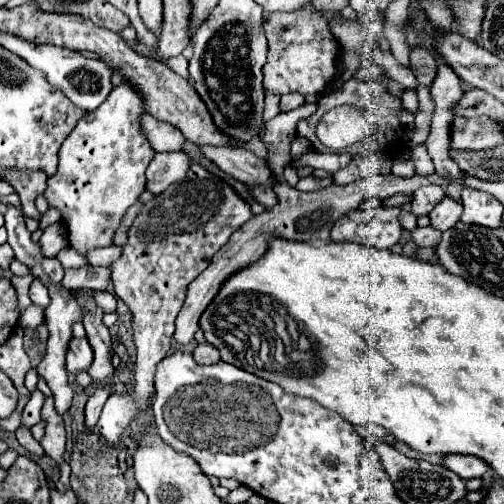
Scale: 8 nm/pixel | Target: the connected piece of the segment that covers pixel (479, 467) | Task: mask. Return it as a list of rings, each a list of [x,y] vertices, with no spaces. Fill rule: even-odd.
[[[449,454],[445,460],[445,466],[455,474],[459,474],[463,480],[481,478],[489,470],[487,462],[479,460],[477,456],[463,456],[463,454]]]

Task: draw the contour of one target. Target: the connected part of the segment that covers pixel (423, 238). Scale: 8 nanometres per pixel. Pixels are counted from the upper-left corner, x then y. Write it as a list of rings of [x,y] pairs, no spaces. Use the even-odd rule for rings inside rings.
[[[425,226],[425,228],[417,228],[413,232],[413,242],[417,242],[419,246],[435,246],[437,242],[441,240],[441,232],[431,228],[431,226]]]

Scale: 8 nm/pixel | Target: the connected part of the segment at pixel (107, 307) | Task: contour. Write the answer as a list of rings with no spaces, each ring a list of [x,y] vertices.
[[[96,291],[94,299],[105,313],[115,312],[117,309],[117,299],[115,295],[107,291]]]

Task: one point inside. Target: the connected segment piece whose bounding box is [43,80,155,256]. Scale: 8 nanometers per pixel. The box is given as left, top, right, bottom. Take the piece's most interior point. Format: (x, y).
(101, 174)

